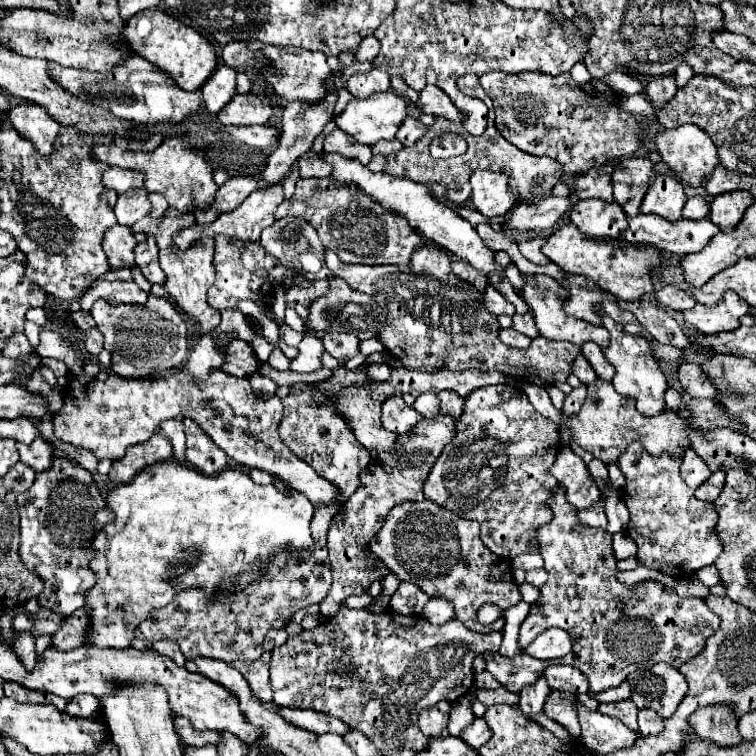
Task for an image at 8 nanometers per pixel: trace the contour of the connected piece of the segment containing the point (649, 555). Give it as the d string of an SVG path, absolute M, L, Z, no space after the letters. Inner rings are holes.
M629 444L625 454L617 460L627 480L623 490L623 500L631 514L627 534L637 544L637 558L643 566L675 578L689 576L701 566L713 564L723 552L715 536L715 506L695 498L693 490L679 476L679 464L681 458L671 458L669 454L651 456L641 444Z

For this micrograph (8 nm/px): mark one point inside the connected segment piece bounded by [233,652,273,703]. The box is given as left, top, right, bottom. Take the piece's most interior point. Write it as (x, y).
(256, 673)

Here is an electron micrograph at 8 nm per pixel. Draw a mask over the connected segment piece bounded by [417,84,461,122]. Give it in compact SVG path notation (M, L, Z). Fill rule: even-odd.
M425 86L419 92L419 100L417 100L417 110L423 114L433 114L433 116L445 116L449 120L461 122L461 112L453 106L453 102L449 100L449 96L445 92L441 92L437 86Z

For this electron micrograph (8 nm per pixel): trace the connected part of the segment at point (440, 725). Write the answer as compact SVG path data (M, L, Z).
M439 702L437 706L421 710L419 722L417 722L421 732L427 734L427 736L433 736L433 738L439 738L443 728L447 728L449 712L451 712L451 704L449 702Z

